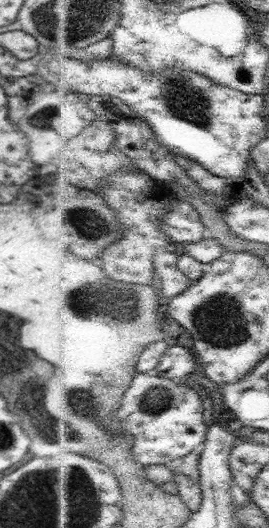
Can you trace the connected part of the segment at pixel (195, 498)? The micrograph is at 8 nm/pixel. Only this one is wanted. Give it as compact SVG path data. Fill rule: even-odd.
M201 444L181 462L172 466L179 494L194 512L199 511L204 499L200 467L201 455L204 450L205 444Z

